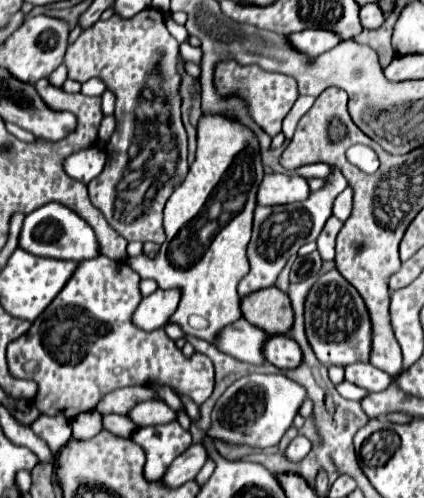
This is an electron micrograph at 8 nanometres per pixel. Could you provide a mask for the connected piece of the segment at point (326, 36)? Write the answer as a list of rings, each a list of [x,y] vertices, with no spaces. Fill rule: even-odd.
[[[303,30],[303,32],[291,34],[289,40],[299,52],[307,56],[319,56],[329,48],[333,48],[337,42],[341,42],[339,36],[329,30]]]

